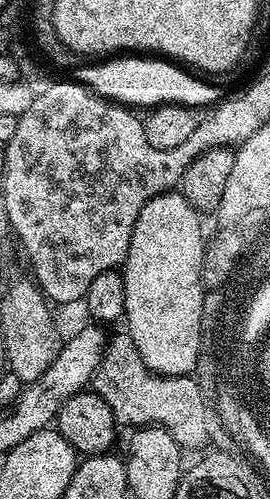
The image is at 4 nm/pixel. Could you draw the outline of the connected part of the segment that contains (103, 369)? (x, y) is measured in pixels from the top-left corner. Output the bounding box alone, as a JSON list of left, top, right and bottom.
[93,331,207,450]

